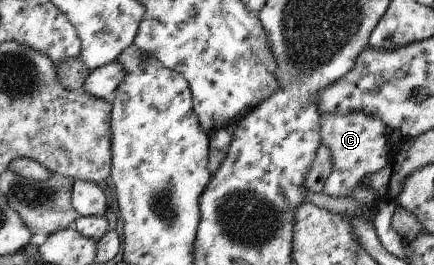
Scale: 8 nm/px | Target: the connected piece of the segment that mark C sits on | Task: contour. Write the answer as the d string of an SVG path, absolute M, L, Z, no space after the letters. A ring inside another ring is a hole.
M350 112L348 116L328 114L321 116L322 145L334 154L334 172L326 178L324 194L330 196L352 196L360 204L376 205L379 196L364 184L364 178L382 170L389 162L387 141L389 130L381 118L364 112Z

